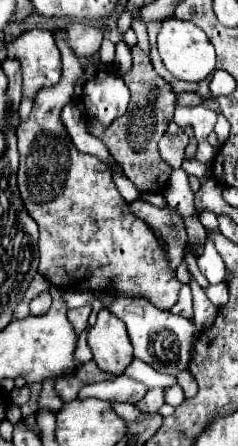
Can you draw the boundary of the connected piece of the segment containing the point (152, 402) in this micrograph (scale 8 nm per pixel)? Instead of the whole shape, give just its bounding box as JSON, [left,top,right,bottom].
[136,387,164,413]

